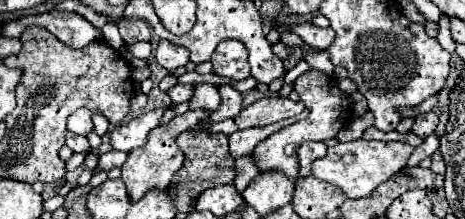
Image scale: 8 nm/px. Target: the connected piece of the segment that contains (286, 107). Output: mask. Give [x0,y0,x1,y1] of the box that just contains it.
[209,96,303,136]

